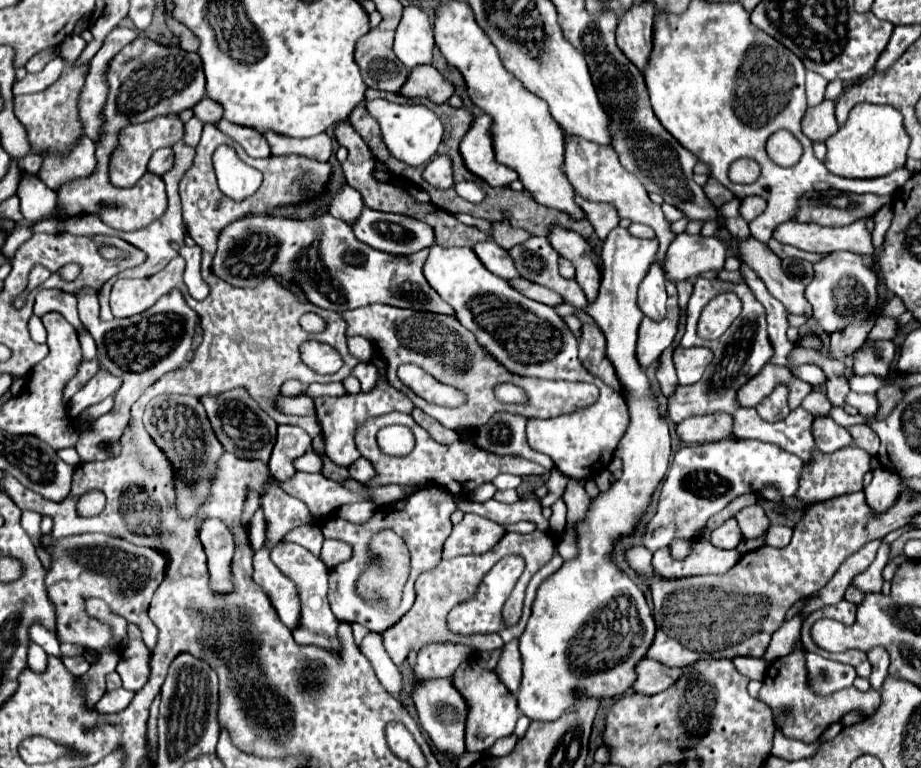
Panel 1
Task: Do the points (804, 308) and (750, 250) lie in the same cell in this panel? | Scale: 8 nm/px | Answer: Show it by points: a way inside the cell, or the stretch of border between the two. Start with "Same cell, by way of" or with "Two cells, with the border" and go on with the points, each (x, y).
Same cell, by way of (783, 297)

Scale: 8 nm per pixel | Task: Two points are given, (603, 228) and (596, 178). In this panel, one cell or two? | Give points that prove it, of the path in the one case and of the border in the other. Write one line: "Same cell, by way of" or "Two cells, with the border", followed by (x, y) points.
Two cells, with the border (575, 194), (584, 196), (584, 199), (589, 199), (595, 202), (611, 203), (616, 208), (616, 211), (618, 212), (618, 217), (621, 220)

